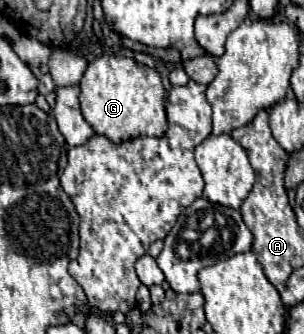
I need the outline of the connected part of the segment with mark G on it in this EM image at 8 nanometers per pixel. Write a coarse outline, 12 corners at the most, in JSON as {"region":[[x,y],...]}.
{"region":[[103,52],[81,78],[81,112],[113,142],[163,136],[157,70]]}

